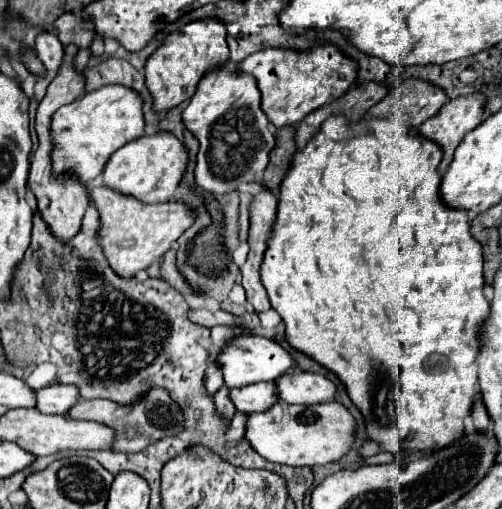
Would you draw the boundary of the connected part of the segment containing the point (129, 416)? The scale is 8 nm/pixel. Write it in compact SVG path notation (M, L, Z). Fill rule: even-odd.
M154 388L150 390L142 402L136 402L134 406L118 406L110 400L80 400L76 406L72 406L72 414L64 414L72 420L90 420L100 422L104 426L112 426L116 434L116 442L112 442L112 452L140 452L148 444L178 434L184 428L184 412L182 408L170 398L166 390Z

